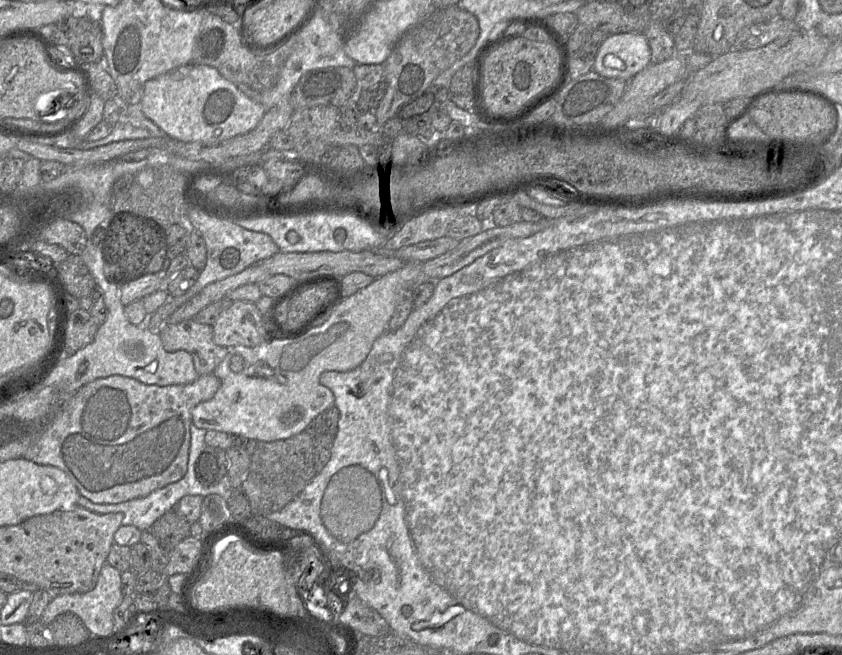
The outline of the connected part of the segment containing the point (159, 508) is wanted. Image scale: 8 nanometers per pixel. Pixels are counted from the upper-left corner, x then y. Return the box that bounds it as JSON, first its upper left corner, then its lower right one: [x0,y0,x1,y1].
[77,424,234,531]

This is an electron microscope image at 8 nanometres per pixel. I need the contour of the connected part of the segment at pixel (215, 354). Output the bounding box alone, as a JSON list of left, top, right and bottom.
[159,319,228,376]

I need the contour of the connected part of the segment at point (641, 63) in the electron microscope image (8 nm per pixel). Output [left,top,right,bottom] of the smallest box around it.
[592,33,651,80]

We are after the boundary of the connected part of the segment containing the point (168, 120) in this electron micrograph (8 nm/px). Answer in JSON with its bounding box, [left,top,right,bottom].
[140,63,265,144]

